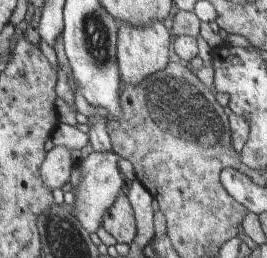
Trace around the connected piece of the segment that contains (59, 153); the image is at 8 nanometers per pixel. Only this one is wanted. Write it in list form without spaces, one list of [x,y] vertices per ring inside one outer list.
[[[54,146],[46,153],[46,158],[40,167],[44,184],[53,191],[63,187],[72,175],[76,161],[71,158],[71,150],[66,146]]]

